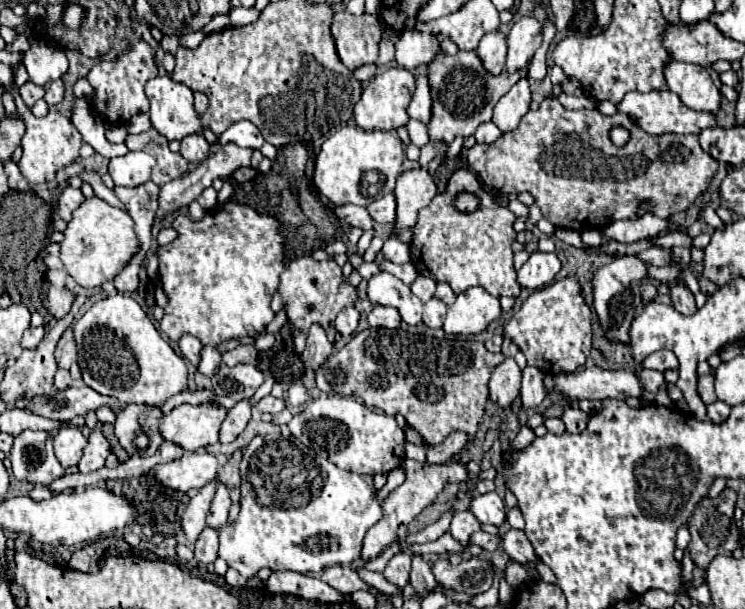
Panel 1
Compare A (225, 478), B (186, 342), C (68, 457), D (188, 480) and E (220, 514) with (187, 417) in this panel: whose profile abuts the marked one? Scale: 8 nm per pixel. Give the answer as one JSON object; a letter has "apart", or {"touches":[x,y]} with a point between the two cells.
{"A":"apart","B":"apart","C":"apart","D":{"touches":[191,451]},"E":"apart"}

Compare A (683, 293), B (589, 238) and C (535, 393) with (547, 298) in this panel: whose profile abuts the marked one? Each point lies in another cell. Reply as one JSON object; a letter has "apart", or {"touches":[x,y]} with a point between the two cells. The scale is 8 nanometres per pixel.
{"A":"apart","B":"apart","C":{"touches":[538,367]}}

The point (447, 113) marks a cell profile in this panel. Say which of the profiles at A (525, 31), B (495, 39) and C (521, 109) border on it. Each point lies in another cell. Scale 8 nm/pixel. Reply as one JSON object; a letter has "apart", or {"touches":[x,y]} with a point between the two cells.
{"A":{"touches":[515,71]},"B":{"touches":[484,66]},"C":{"touches":[503,95]}}

